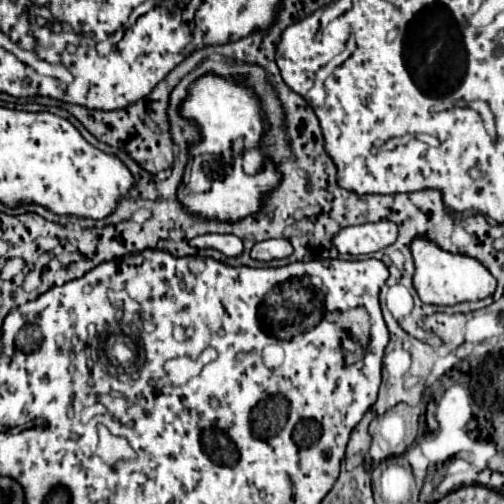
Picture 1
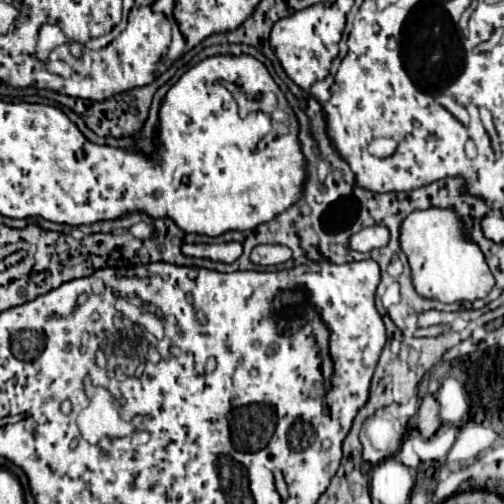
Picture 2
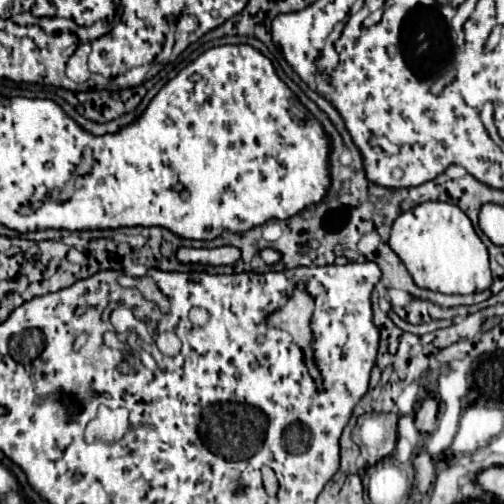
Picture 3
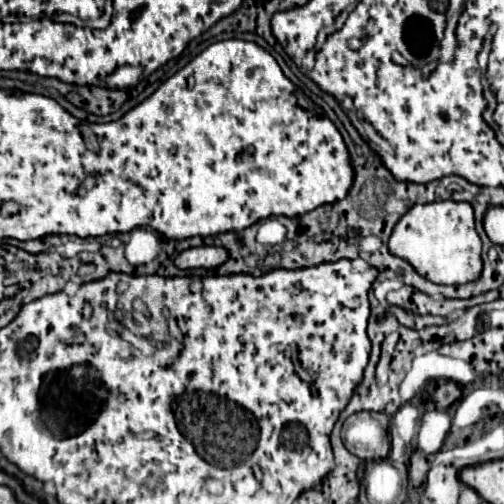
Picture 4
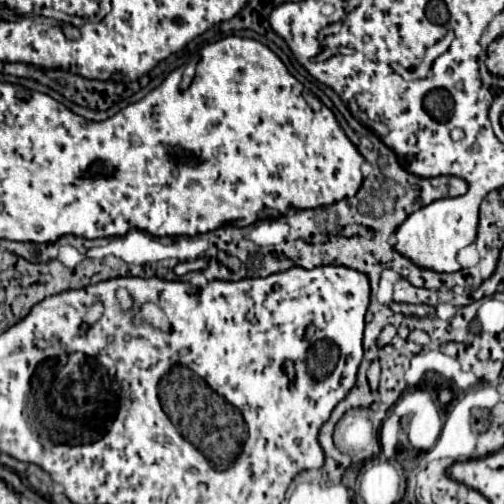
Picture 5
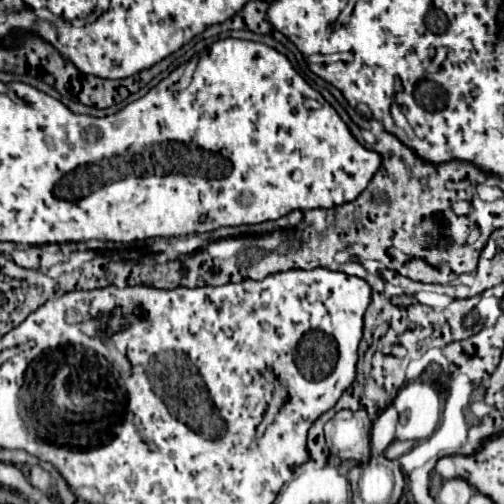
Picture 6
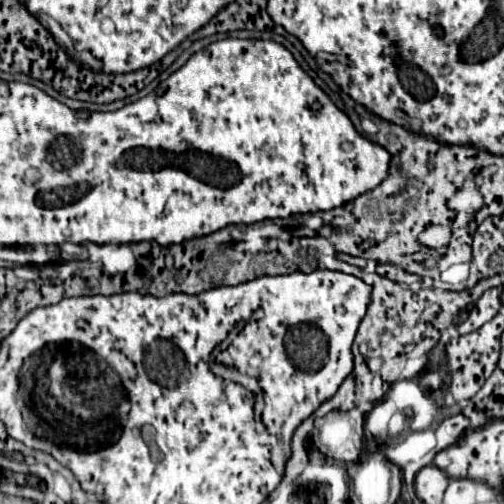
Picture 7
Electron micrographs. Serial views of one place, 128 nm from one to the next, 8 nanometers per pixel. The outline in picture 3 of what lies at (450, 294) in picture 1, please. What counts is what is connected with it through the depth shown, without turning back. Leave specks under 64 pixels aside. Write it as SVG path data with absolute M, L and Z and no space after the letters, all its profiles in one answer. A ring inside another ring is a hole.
M424 202L414 206L396 218L388 244L422 288L442 294L472 294L492 284L488 250L474 232L470 218L456 204Z

